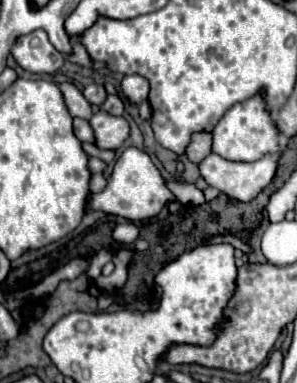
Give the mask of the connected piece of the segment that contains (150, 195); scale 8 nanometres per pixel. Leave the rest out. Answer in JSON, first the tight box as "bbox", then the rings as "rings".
{"bbox":[87,146,173,220],"rings":[[[131,146],[131,148],[125,148],[123,154],[117,158],[113,174],[107,180],[107,186],[101,192],[89,196],[87,210],[115,214],[115,216],[123,216],[127,220],[149,220],[149,218],[157,216],[161,212],[161,208],[165,206],[165,202],[169,202],[171,198],[173,198],[173,194],[167,190],[165,180],[163,180],[161,172],[155,168],[155,164],[151,162],[149,154],[145,150]]]}

